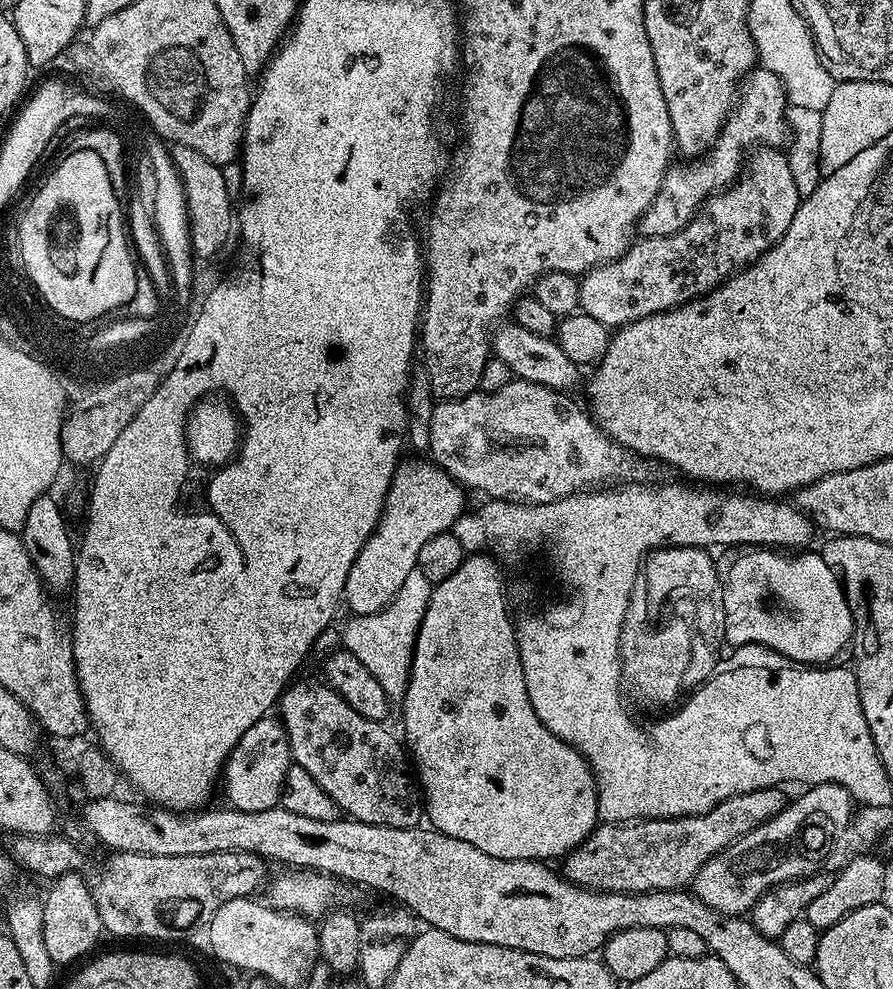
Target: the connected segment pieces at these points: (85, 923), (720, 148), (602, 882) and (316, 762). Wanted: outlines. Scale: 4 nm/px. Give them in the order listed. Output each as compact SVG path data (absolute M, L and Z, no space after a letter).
M67 872L55 877L49 884L52 885L49 886L48 893L42 896L42 935L46 941L46 950L57 966L75 965L79 956L87 957L93 951L91 948L95 946L96 939L102 936L98 906L87 879L80 872Z
M761 66L747 72L738 85L738 99L720 128L716 143L708 149L706 158L697 159L693 168L669 167L654 202L648 207L646 215L641 217L639 231L642 230L644 236L665 236L687 226L710 194L727 188L736 179L749 149L785 143L785 109L788 106L784 84L778 74Z
M783 787L763 788L723 800L709 812L678 816L675 820L638 820L627 824L601 823L588 837L563 857L562 872L567 879L595 892L670 892L691 885L698 870L714 855L758 826L770 822L790 803Z
M289 684L278 701L278 716L288 735L293 761L300 764L302 770L306 770L306 774L310 774L310 778L314 778L314 782L334 798L334 802L338 802L341 813L353 820L391 828L415 828L425 819L422 789L405 745L399 739L396 741L381 721L358 714L358 710L354 710L354 706L350 706L350 702L346 702L346 698L329 684Z

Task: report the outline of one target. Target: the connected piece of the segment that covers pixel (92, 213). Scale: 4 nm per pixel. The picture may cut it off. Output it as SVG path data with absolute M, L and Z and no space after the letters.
M78 150L76 153L70 154L71 160L69 164L64 164L64 169L57 173L57 176L49 181L48 188L44 188L40 192L40 200L33 205L32 212L26 214L24 220L24 260L27 268L32 272L34 283L40 284L40 289L49 296L57 307L64 311L64 316L77 314L80 317L96 316L104 313L104 308L109 308L113 313L117 310L128 306L134 295L135 286L135 270L137 261L132 261L132 252L128 249L128 240L124 237L124 220L120 217L121 197L114 194L114 186L110 186L110 174L106 174L106 166L102 166L102 158L98 158L98 154L94 154L90 150Z

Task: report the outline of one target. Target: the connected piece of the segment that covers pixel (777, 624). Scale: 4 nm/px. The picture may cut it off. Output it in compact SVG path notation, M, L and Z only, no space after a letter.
M805 551L796 564L788 564L768 576L768 585L772 589L772 599L776 602L776 612L772 612L772 644L780 648L780 644L788 644L792 648L792 656L804 656L804 660L821 660L824 665L832 660L852 640L852 631L856 628L856 620L852 617L852 608L844 597L845 585L833 568L819 551Z

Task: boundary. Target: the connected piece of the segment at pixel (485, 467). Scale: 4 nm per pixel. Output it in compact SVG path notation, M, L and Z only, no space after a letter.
M513 378L493 393L439 401L434 405L430 420L429 453L433 461L463 487L484 492L489 499L518 500L521 503L552 504L580 491L621 483L642 484L657 479L657 465L653 461L614 442L570 397L568 394L561 397L541 384Z

